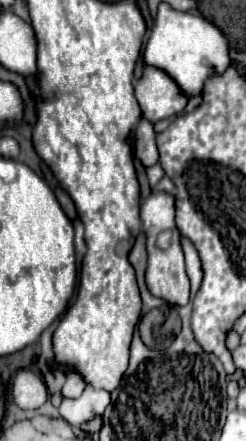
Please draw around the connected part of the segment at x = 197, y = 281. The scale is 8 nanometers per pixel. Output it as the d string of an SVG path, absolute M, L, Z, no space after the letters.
M181 239L183 245L183 253L185 253L185 268L187 277L191 281L191 301L197 293L197 289L201 287L201 279L203 279L203 269L201 269L201 259L193 247L193 243L189 239Z

